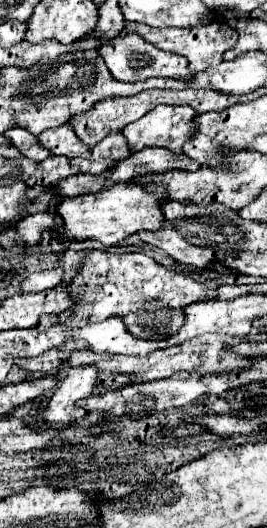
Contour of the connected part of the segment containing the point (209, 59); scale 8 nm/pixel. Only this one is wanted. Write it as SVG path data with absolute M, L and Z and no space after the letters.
M126 23L124 29L118 33L118 37L124 37L128 33L136 33L140 37L144 37L144 41L156 45L162 51L168 53L180 53L188 59L188 69L190 73L198 73L204 71L208 67L216 67L222 63L222 55L226 49L232 49L236 45L236 29L232 29L228 23L208 23L202 25L200 29L180 29L180 27L166 27L166 29L150 29L146 25L136 25L136 23Z

